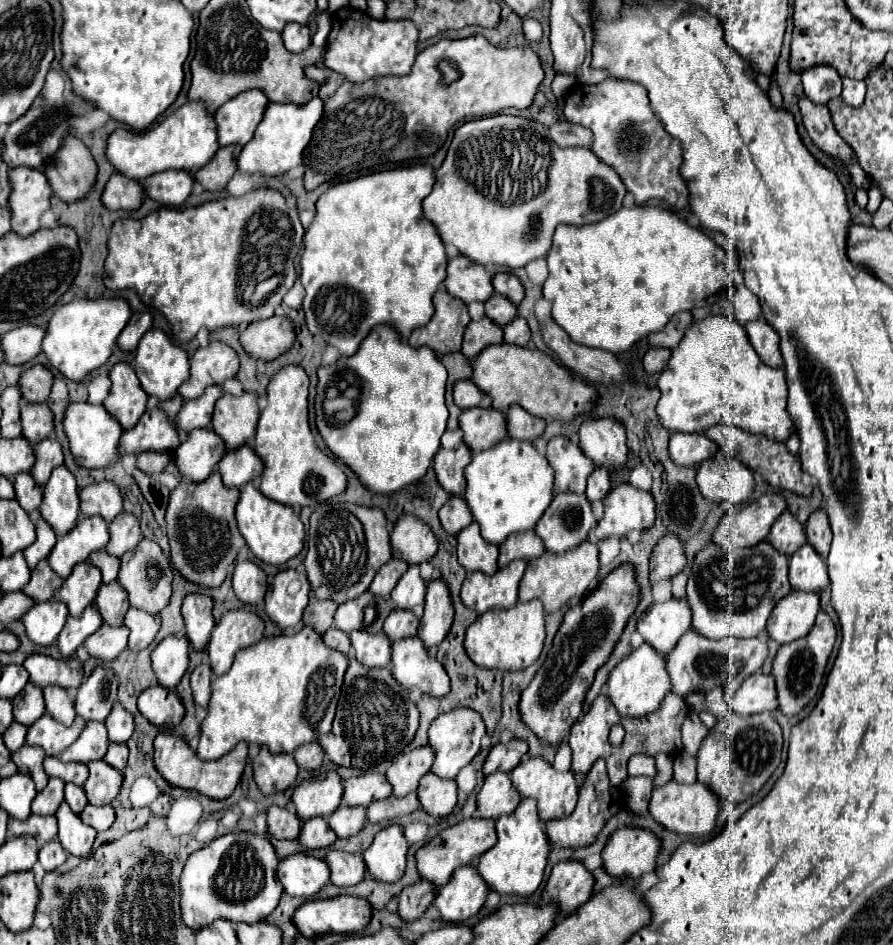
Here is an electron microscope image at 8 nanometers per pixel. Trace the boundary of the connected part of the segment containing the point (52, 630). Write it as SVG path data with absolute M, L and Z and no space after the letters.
M49 600L49 602L37 602L21 620L25 624L29 640L33 640L39 646L49 646L57 640L59 632L65 626L69 612L67 604Z

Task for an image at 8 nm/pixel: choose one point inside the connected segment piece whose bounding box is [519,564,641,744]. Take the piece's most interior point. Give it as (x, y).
(552, 702)

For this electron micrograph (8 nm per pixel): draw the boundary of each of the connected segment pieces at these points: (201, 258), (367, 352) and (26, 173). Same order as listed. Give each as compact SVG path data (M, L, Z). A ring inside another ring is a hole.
M271 188L253 190L239 198L211 200L197 208L161 208L141 220L123 218L113 224L109 256L103 282L111 290L135 288L141 300L165 314L177 342L189 342L201 326L221 328L241 322L255 322L275 314L283 296L297 280L295 258L303 246L303 226L297 208L291 208L283 194ZM281 278L275 290L263 292L263 282Z
M383 324L369 332L353 356L341 356L335 364L319 368L317 374L317 428L329 450L357 472L371 492L393 494L425 476L449 418L445 406L447 370L431 348L411 348L391 324Z
M13 168L9 172L13 192L9 196L9 208L13 214L11 226L17 234L29 236L41 228L41 216L49 210L49 198L53 194L45 174L35 168Z

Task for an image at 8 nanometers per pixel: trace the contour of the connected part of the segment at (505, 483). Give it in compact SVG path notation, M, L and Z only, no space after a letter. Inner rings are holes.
M507 438L493 448L475 454L465 468L465 480L465 500L475 522L481 526L483 538L491 544L501 544L513 532L535 528L539 516L543 516L547 504L553 500L555 472L551 472L547 458L539 454L531 442Z

